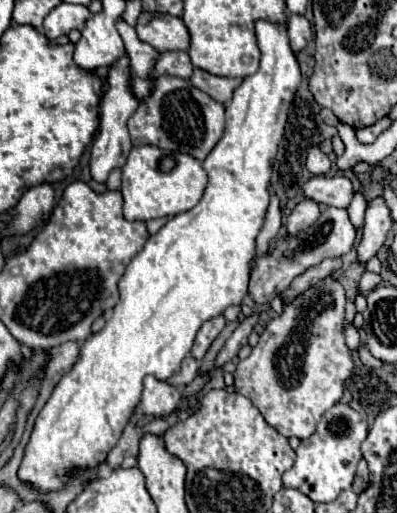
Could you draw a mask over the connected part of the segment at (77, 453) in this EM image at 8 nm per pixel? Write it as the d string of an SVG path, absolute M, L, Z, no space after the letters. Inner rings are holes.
M257 20L255 32L261 48L261 64L255 74L241 82L227 104L223 138L203 160L203 170L207 172L209 182L201 202L195 208L173 216L157 234L149 236L145 248L131 260L123 278L119 280L121 298L113 308L113 316L107 320L103 330L91 334L81 344L77 362L57 382L51 398L35 420L17 476L21 482L31 484L41 494L61 490L77 474L75 470L101 464L117 444L123 428L139 404L143 378L151 374L159 380L167 380L171 374L175 374L175 370L181 366L181 360L189 354L199 326L223 314L227 306L239 306L247 294L251 272L249 262L255 258L255 238L263 228L269 206L271 162L277 156L287 114L301 84L301 68L289 44L287 24Z

